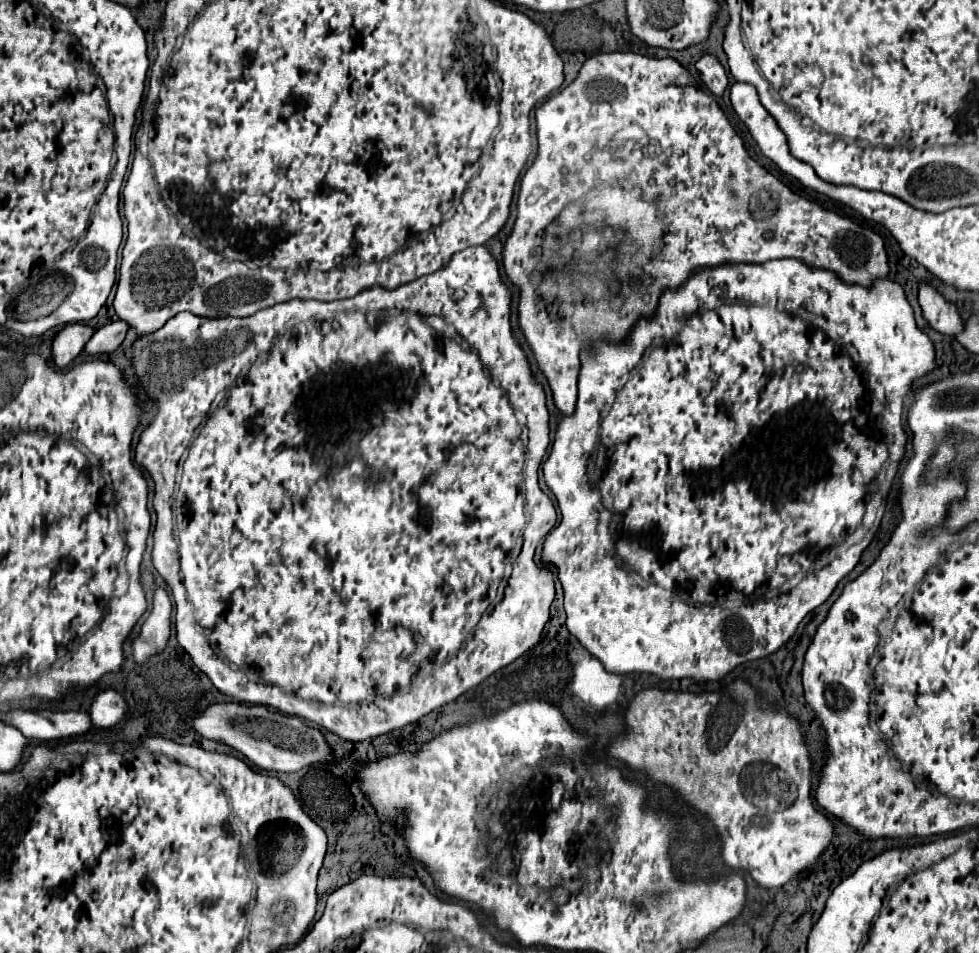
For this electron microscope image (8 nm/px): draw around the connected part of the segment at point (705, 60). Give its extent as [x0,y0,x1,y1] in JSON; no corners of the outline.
[695,54,729,96]

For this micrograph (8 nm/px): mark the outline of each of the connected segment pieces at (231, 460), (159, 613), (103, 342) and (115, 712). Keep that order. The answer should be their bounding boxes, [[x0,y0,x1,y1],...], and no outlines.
[[131,246,557,742],[133,588,171,662],[85,320,129,354],[89,690,127,728]]

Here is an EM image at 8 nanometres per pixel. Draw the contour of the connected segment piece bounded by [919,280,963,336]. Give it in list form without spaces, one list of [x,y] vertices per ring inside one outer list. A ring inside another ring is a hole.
[[[925,280],[919,286],[919,304],[923,308],[925,320],[933,330],[949,336],[955,336],[959,330],[963,330],[963,320],[957,312],[957,306]]]

